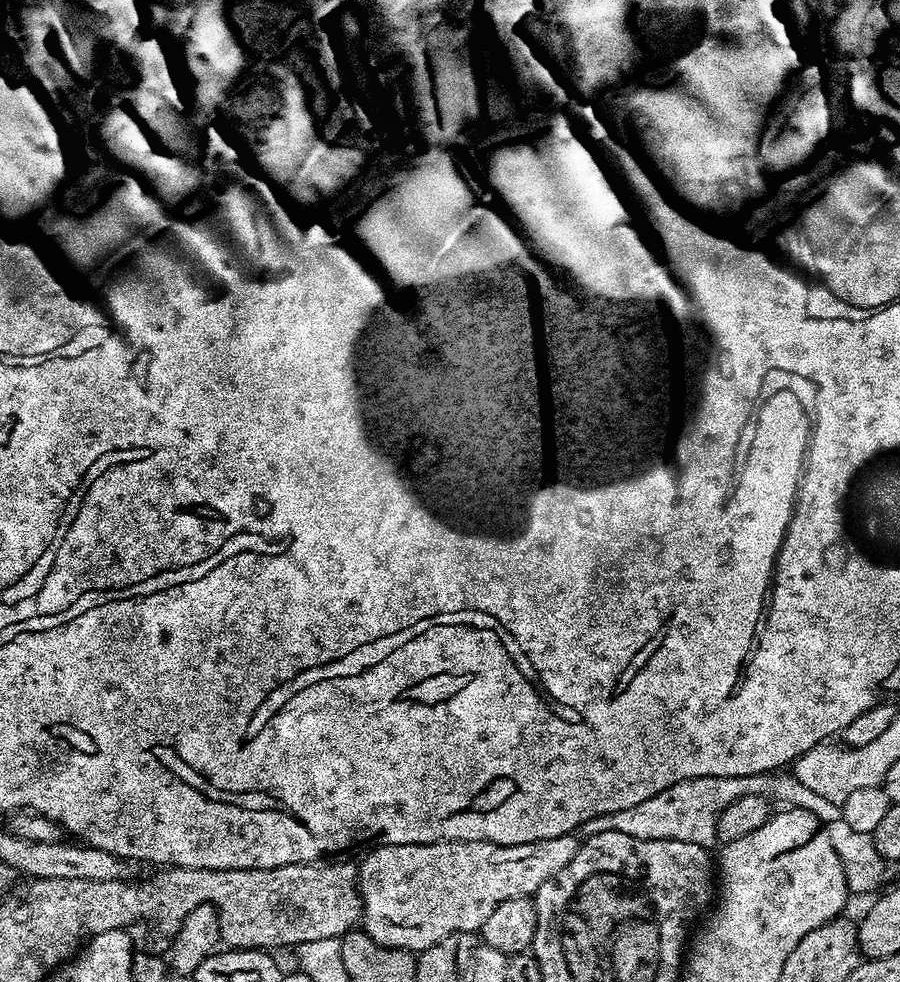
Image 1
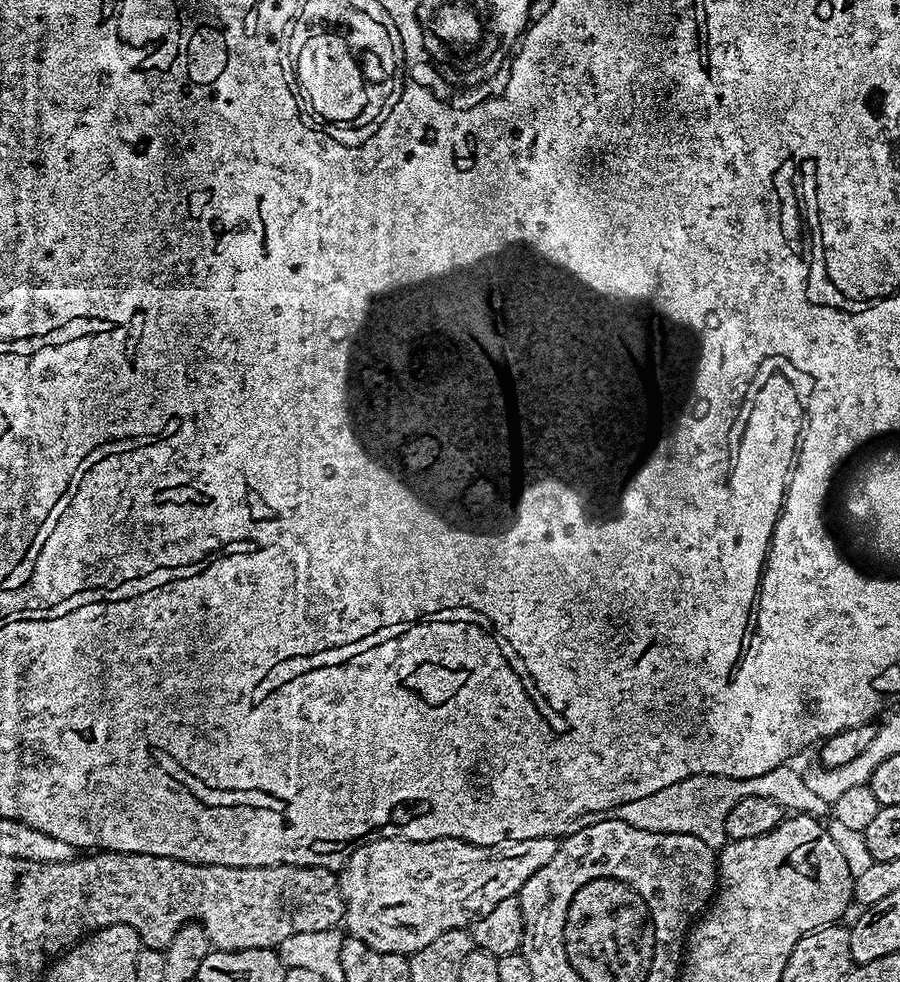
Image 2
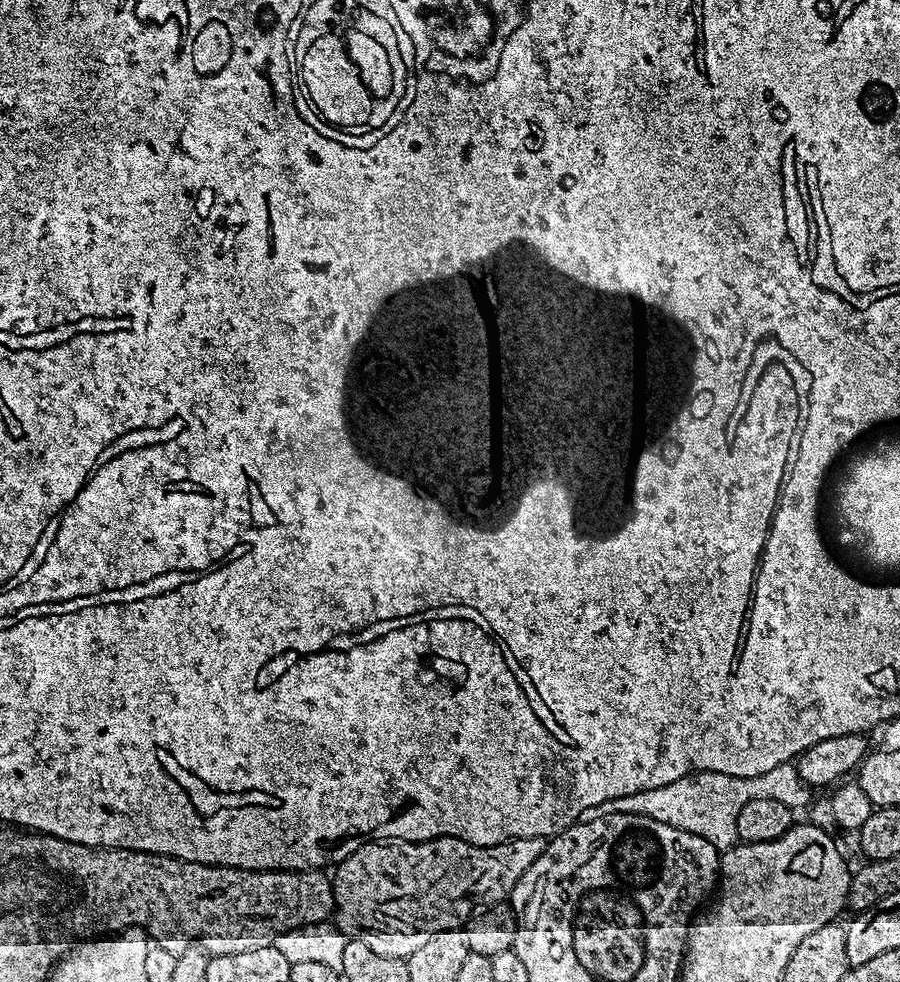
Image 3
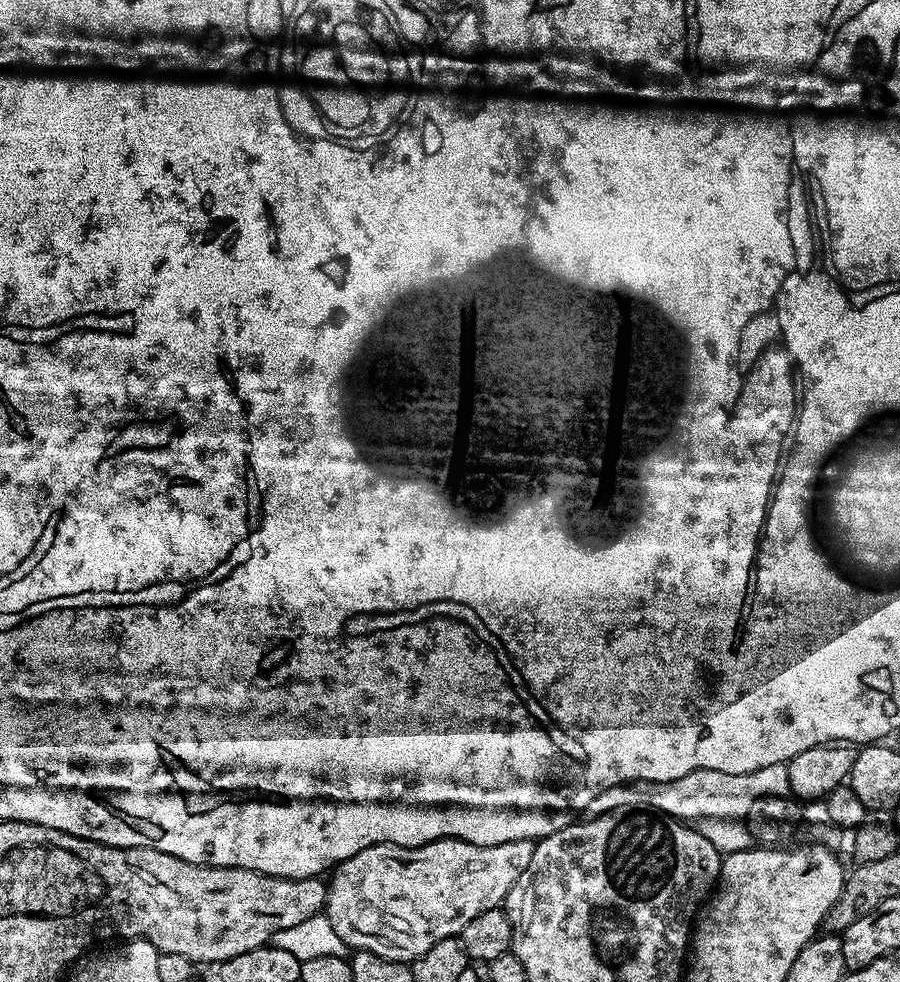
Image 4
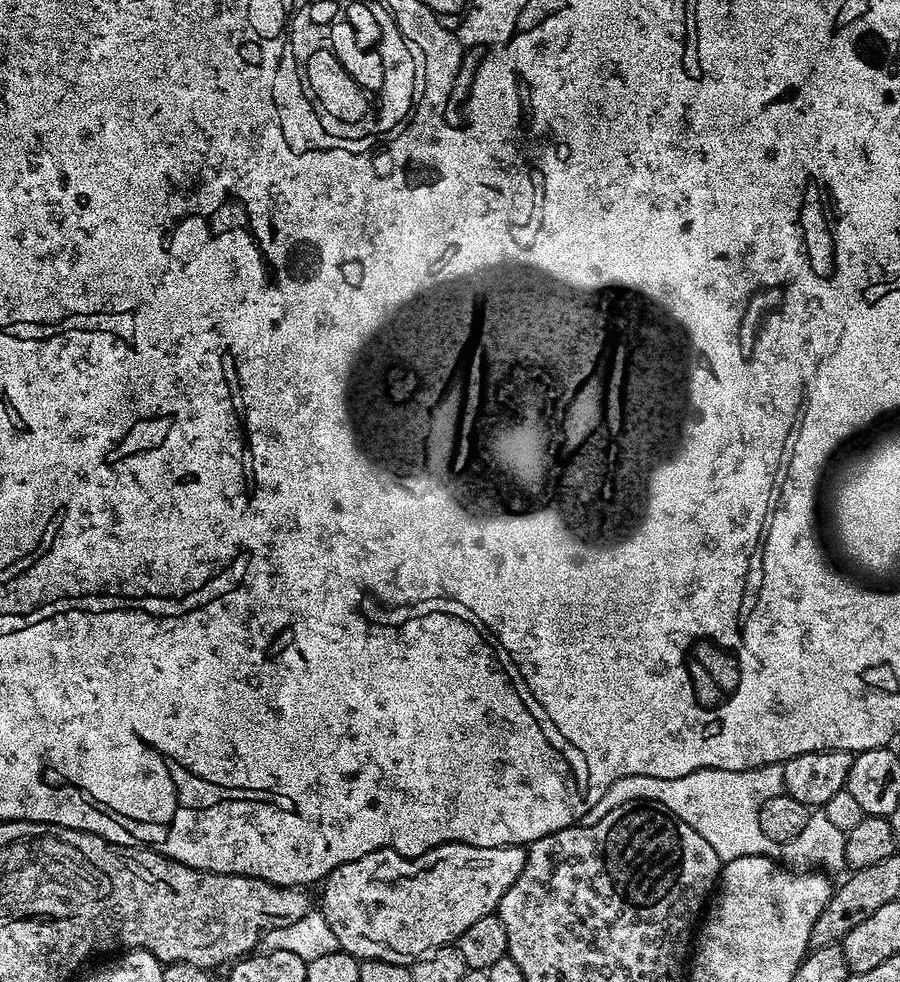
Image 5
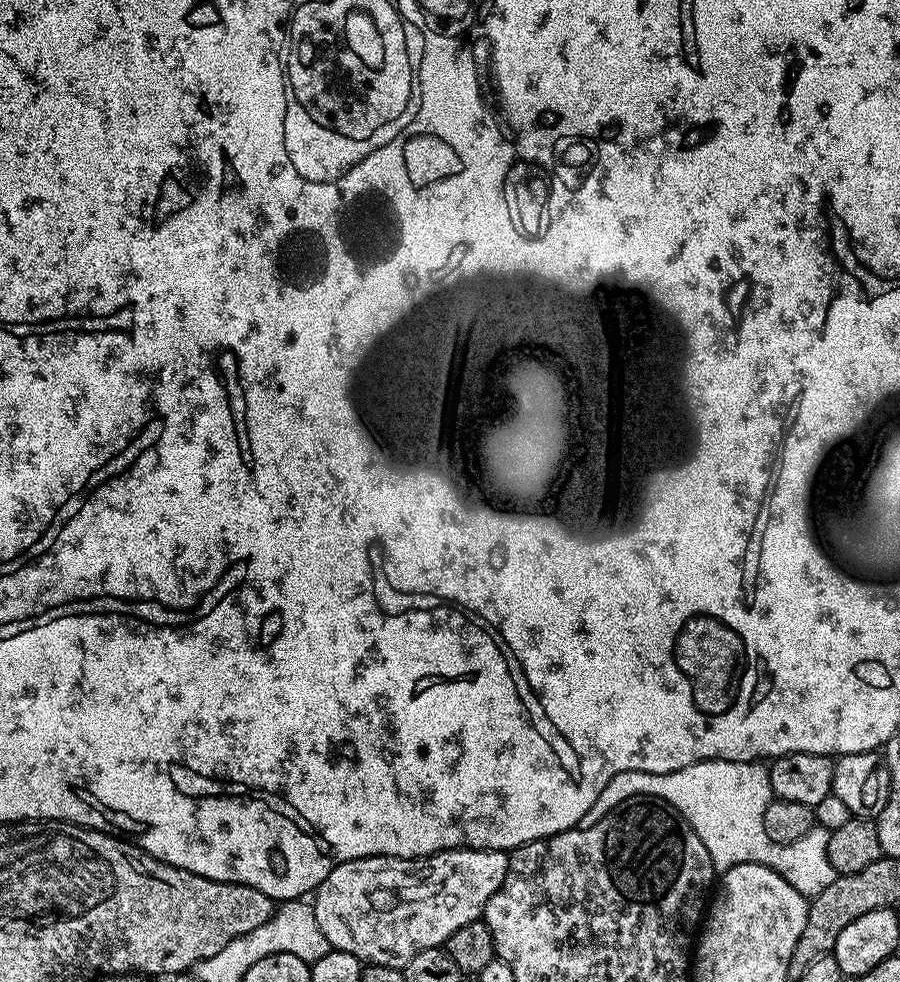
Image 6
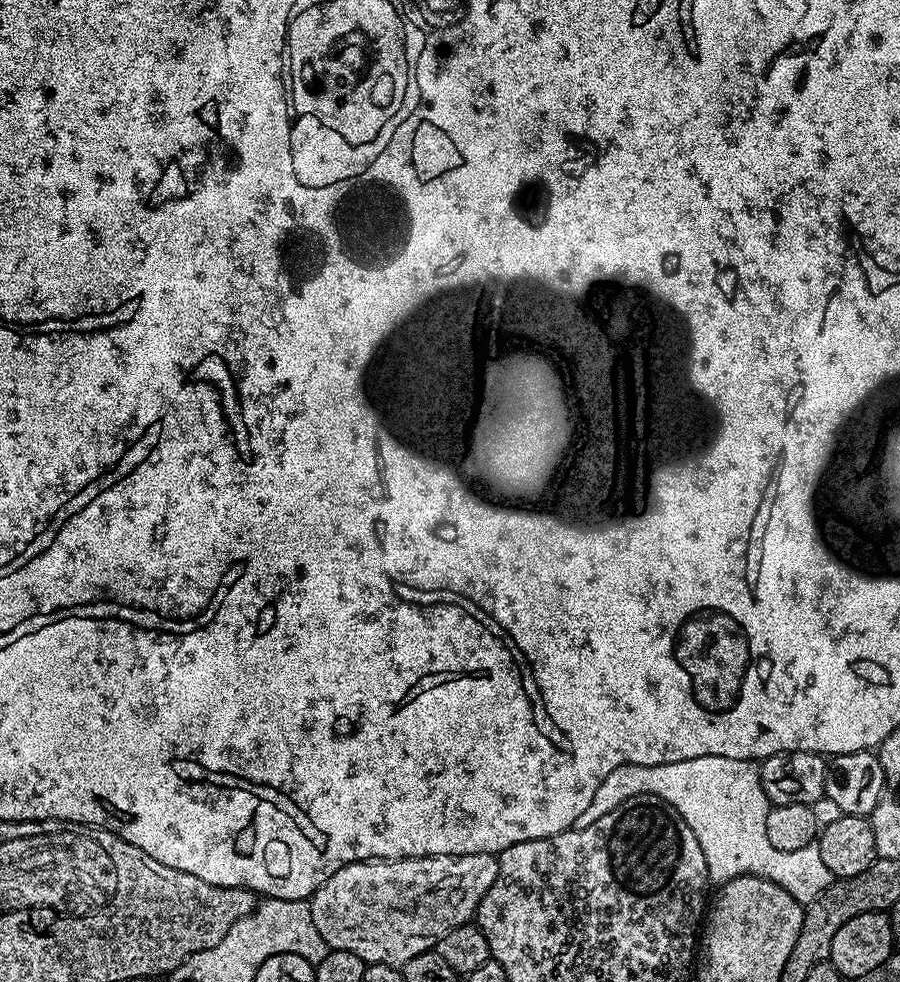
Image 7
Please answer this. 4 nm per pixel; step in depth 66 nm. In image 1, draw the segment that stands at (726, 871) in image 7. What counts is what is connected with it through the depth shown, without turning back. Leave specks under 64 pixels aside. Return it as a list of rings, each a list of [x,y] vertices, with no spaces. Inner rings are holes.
[[[792,766],[770,770],[757,776],[695,776],[686,782],[678,782],[678,786],[670,786],[670,790],[662,790],[662,794],[654,794],[654,798],[646,802],[638,802],[622,809],[618,816],[624,824],[643,832],[657,832],[660,836],[693,836],[707,844],[720,846],[726,840],[726,814],[730,814],[730,810],[734,810],[734,806],[742,802],[742,798],[751,796],[769,796],[779,800],[781,805],[818,814],[818,818],[825,822],[841,819],[841,805],[830,802],[830,798],[825,798],[824,795],[817,794],[811,786],[806,786],[799,771]]]

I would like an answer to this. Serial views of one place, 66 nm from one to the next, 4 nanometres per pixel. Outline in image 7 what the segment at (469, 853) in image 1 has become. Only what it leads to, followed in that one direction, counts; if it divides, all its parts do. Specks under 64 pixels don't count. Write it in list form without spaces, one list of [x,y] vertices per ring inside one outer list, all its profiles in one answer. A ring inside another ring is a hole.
[[[462,854],[461,856],[419,856],[413,860],[363,860],[342,866],[309,899],[311,918],[318,934],[326,938],[329,949],[349,951],[369,964],[402,966],[418,954],[430,952],[454,926],[469,923],[486,890],[498,878],[498,859],[490,854]]]

